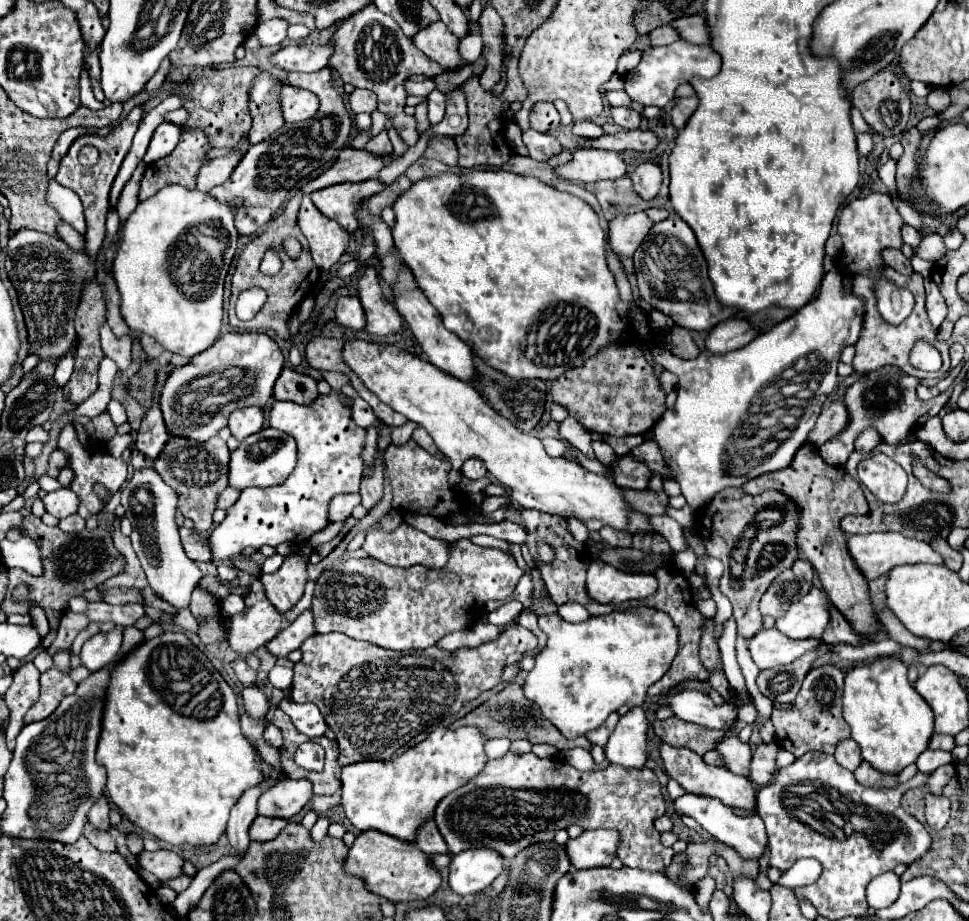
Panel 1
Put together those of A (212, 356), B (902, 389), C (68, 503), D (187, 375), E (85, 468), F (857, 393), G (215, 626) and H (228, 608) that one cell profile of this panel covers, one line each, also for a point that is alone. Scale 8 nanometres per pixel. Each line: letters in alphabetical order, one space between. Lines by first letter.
A D
B F
C
E
G
H

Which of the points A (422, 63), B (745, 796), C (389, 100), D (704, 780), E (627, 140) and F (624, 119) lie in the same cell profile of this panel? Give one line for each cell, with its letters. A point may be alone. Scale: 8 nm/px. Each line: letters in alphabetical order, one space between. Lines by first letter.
A C
B D
E
F

